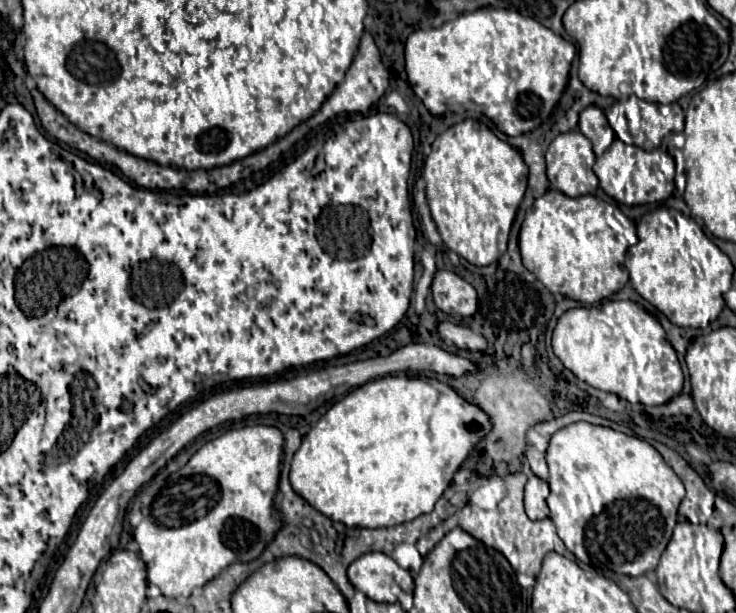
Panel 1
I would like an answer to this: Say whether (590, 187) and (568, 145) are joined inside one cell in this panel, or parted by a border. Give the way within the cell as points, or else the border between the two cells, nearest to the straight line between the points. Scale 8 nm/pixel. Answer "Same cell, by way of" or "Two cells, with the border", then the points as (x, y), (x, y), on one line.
Same cell, by way of (575, 167)

